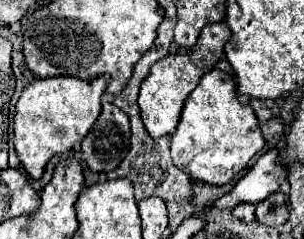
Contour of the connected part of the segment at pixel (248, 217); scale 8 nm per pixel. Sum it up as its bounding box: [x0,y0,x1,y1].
[233,203,255,223]

